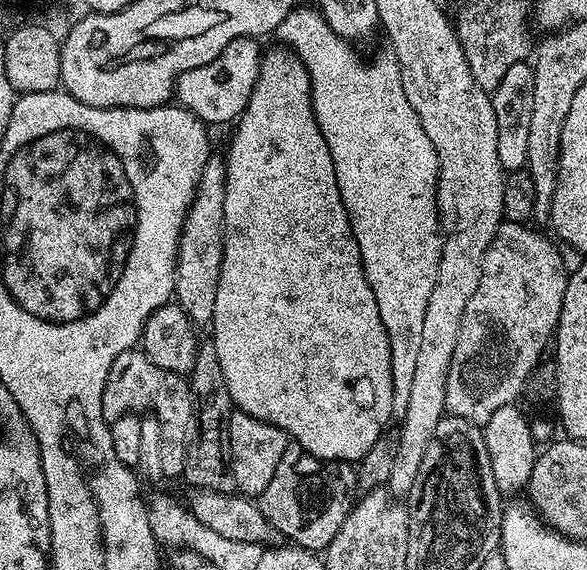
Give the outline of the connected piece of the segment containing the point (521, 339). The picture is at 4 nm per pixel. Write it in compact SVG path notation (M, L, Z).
M505 220L500 223L494 240L490 240L490 248L486 248L484 253L478 289L474 296L470 296L470 304L466 304L462 332L458 332L454 360L450 360L450 372L446 376L446 411L451 417L472 422L478 427L483 427L484 422L498 412L498 408L513 405L516 397L525 393L528 378L545 357L544 349L547 346L549 349L553 341L562 312L570 273L565 255L551 237L548 239L530 227L522 222Z

